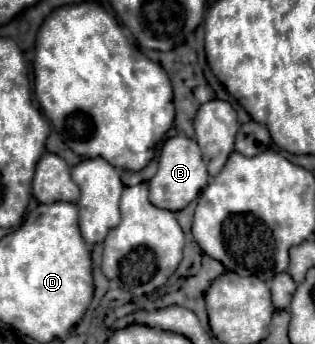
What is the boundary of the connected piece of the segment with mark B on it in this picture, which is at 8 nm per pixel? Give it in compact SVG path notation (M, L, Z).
M186 136L168 138L160 150L158 172L148 182L150 202L156 208L166 208L170 212L178 212L178 210L186 208L202 192L206 182L208 182L208 172L206 172L206 164L202 160L202 154L200 154L196 140L186 138Z

